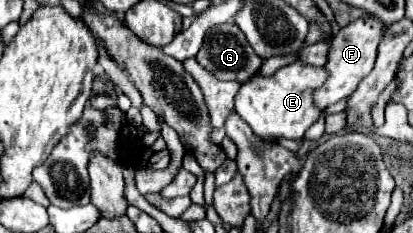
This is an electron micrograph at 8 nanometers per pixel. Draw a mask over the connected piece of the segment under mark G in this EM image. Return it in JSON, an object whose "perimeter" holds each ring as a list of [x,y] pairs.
{"perimeter":[[[233,23],[213,27],[207,33],[205,43],[197,53],[197,61],[217,79],[231,79],[239,83],[249,81],[263,65],[263,61],[249,47],[245,35]]]}

